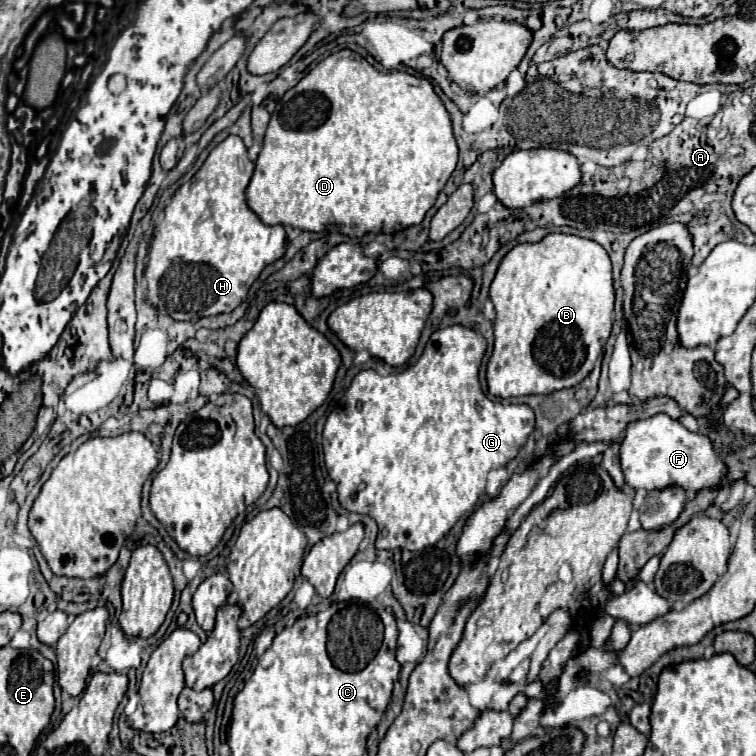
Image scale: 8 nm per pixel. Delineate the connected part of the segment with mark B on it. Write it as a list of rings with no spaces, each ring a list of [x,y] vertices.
[[[547,234],[535,244],[517,244],[503,256],[491,282],[489,298],[497,312],[493,322],[495,344],[485,374],[489,394],[513,398],[571,388],[593,370],[611,334],[615,290],[609,254],[597,242],[573,234]]]

